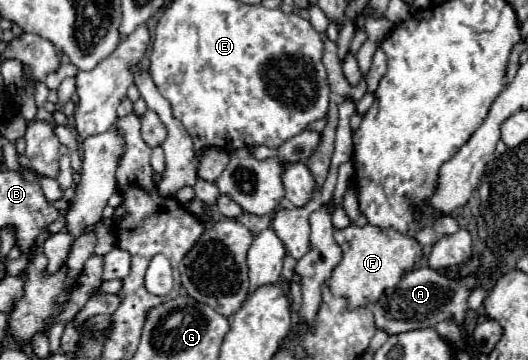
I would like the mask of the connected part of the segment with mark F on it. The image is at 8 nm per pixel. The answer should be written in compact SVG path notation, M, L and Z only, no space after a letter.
M370 224L364 228L348 226L344 230L334 230L334 238L344 256L342 262L334 268L328 286L334 296L348 300L350 310L376 302L386 288L394 288L402 274L412 270L414 264L422 258L422 246L410 234L400 234L390 228L376 228Z

